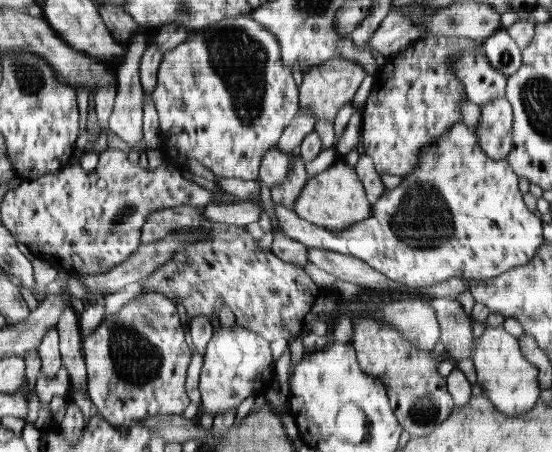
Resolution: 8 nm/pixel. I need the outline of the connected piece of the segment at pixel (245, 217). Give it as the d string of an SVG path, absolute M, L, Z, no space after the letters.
M230 202L228 204L208 204L204 206L202 216L210 222L224 222L239 226L246 226L258 222L262 215L262 208L256 202Z

